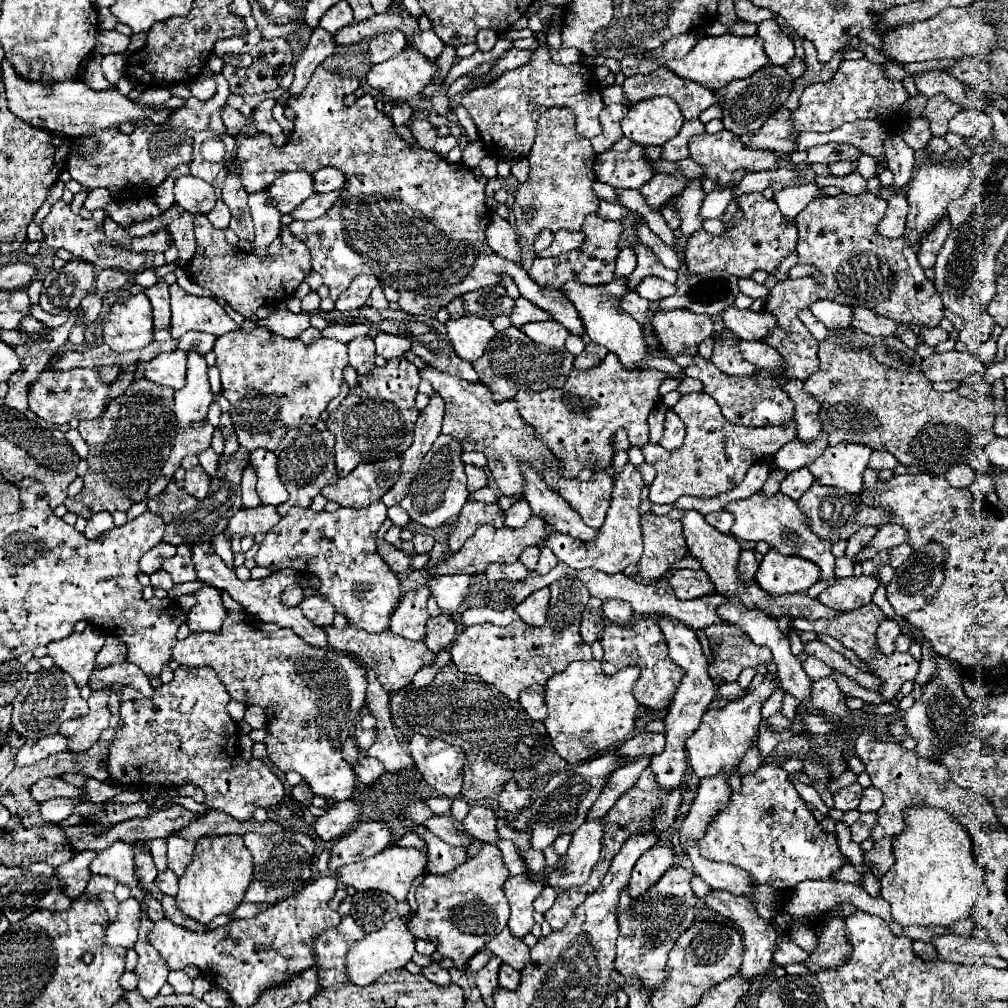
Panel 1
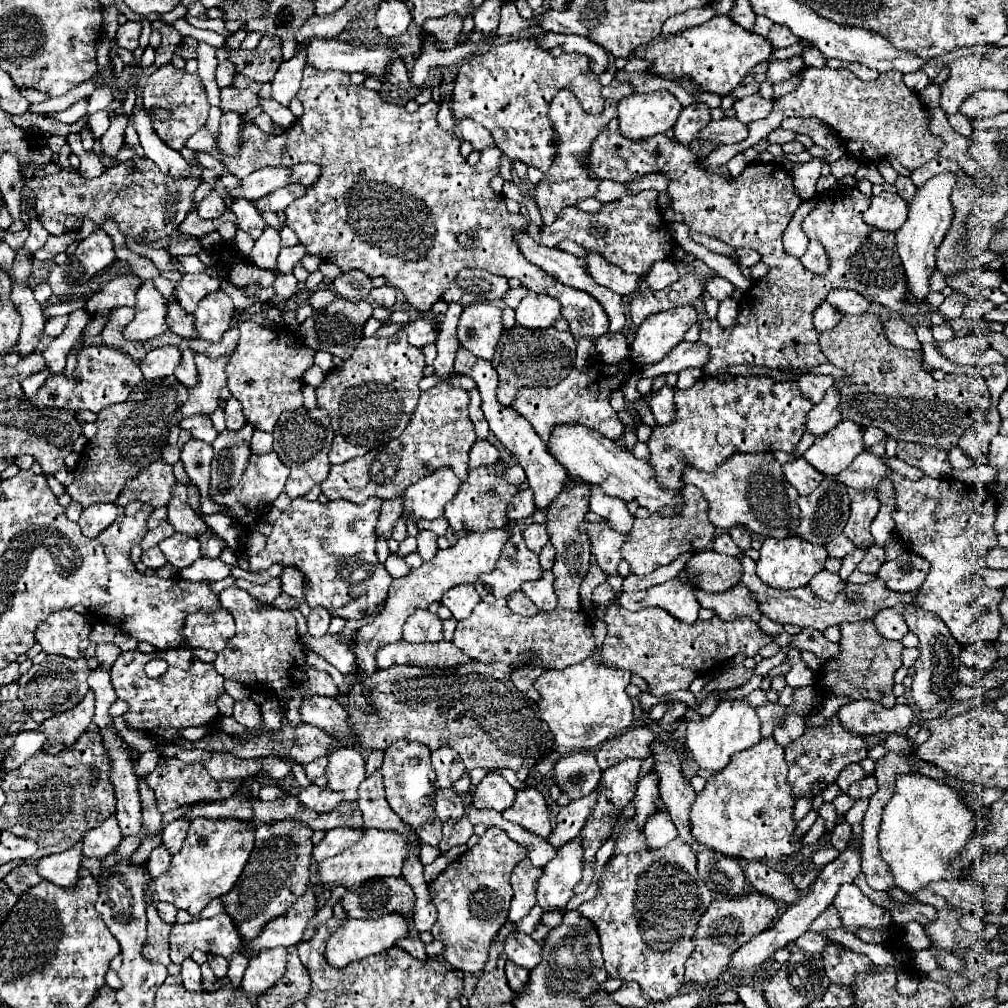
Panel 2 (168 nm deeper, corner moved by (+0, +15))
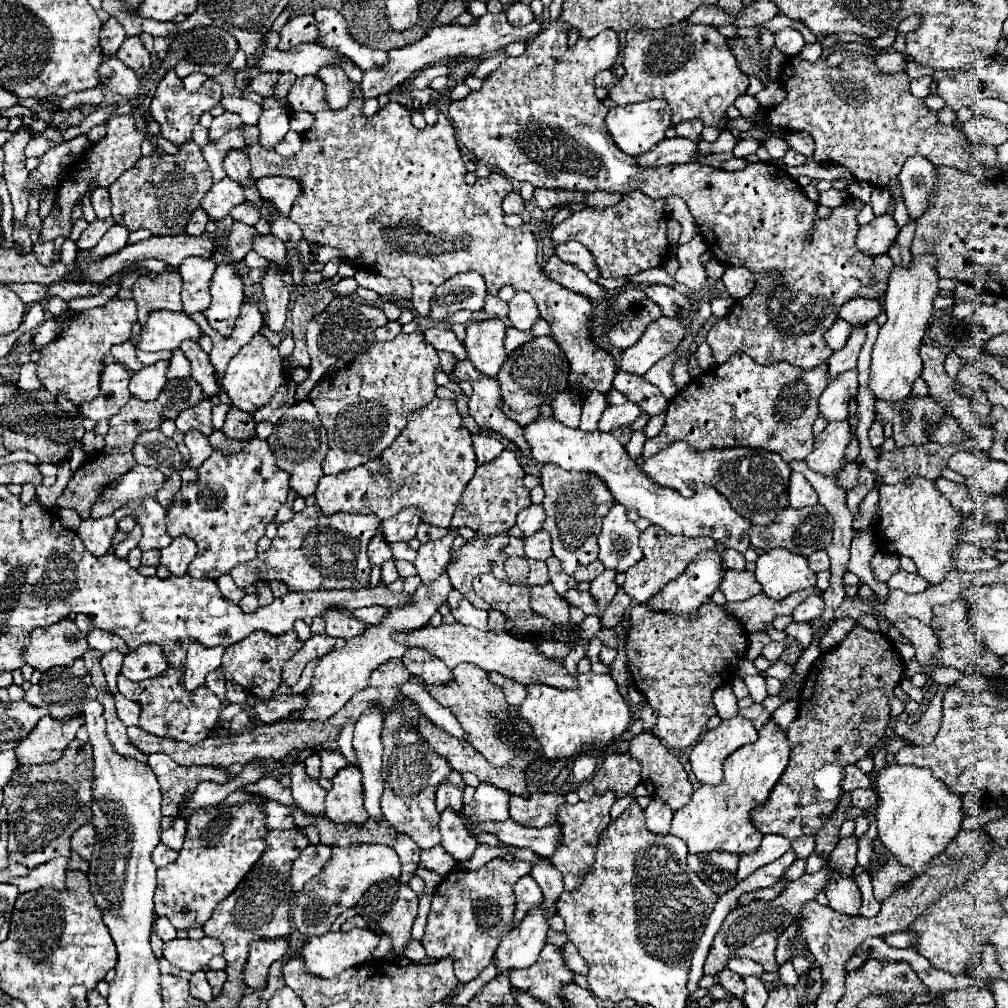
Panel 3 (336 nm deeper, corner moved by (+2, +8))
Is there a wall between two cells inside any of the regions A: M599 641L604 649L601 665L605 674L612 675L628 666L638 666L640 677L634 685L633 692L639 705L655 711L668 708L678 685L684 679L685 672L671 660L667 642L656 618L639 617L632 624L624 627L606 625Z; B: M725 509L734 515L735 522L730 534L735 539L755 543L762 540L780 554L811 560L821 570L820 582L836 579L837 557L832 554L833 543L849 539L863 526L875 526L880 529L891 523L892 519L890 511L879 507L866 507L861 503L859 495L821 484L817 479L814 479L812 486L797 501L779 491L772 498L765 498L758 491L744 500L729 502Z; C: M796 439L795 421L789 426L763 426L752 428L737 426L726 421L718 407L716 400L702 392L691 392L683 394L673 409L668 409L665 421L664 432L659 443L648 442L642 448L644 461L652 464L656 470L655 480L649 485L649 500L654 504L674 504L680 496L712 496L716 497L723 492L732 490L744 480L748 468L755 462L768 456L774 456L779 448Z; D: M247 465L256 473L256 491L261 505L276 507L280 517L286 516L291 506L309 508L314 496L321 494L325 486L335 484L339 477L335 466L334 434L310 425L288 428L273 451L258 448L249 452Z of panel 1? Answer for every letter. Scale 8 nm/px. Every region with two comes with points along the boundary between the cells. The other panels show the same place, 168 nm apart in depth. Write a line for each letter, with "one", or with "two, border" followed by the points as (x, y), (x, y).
A: one
B: two, border (797, 500), (799, 508), (809, 517), (811, 528), (820, 537), (829, 539), (832, 543)
C: two, border (673, 409), (685, 427), (683, 444), (676, 449), (670, 450), (658, 443)
D: two, border (273, 451), (276, 457), (277, 476), (288, 494), (288, 497), (276, 507)

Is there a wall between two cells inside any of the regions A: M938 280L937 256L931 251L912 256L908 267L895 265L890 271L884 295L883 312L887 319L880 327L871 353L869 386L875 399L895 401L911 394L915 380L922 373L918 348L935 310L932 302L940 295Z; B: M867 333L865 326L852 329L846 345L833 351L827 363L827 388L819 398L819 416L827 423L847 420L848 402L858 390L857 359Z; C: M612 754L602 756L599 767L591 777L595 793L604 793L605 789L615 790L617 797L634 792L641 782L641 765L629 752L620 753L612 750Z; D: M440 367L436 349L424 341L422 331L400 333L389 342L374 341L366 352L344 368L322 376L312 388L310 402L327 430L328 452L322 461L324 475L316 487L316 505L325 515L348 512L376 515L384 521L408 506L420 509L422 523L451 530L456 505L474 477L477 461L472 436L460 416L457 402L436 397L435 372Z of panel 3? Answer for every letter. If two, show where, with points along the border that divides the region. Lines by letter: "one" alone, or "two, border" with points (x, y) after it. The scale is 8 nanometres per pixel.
A: one
B: two, border (856, 369), (844, 371), (827, 385)
C: one
D: two, border (435, 397), (407, 419), (407, 423), (401, 432), (376, 457), (353, 468), (325, 475)

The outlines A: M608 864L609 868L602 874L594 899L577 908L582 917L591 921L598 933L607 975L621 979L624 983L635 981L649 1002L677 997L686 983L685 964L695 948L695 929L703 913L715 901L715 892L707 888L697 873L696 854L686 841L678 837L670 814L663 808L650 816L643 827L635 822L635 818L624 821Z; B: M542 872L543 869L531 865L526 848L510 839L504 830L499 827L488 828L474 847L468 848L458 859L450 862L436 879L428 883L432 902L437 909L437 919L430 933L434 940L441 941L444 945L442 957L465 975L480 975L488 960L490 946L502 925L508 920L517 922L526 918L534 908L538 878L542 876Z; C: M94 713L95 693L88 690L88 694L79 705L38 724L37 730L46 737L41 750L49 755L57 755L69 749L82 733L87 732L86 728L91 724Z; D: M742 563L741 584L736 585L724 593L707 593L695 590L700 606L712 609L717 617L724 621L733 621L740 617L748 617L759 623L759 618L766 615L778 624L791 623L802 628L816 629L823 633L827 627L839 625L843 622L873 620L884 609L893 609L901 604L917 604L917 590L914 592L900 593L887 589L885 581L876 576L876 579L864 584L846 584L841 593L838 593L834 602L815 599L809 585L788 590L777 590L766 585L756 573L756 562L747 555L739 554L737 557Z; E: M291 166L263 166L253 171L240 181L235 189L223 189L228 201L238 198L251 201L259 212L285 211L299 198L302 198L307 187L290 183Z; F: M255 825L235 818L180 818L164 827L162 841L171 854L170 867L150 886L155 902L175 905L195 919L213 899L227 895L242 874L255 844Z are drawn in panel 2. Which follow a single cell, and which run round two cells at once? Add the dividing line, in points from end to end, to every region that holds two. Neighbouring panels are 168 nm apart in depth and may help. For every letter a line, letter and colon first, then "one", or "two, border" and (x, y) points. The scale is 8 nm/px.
A: two, border (642, 827), (645, 843), (649, 847), (657, 848), (677, 837)
B: two, border (527, 858), (520, 860), (511, 870), (509, 882), (512, 897), (508, 909), (509, 919)
C: one
D: two, border (741, 584), (754, 595), (762, 614)
E: two, border (290, 183), (275, 188), (253, 202)
F: two, border (190, 820), (183, 844), (171, 856)

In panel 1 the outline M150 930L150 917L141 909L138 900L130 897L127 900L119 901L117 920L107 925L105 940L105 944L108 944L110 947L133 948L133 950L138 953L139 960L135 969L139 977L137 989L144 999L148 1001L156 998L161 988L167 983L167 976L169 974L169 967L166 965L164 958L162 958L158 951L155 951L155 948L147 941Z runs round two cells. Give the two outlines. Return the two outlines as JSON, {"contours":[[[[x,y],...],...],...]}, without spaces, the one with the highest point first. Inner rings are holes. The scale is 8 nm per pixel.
{"contours":[[[[133,897],[119,901],[118,917],[116,922],[107,925],[105,944],[110,947],[133,948],[139,938],[141,911],[140,903]]],[[[141,911],[141,923],[139,925],[139,938],[133,950],[138,953],[139,960],[136,966],[136,973],[139,981],[137,989],[146,1000],[154,1000],[164,984],[167,983],[169,967],[164,958],[147,941],[151,930],[150,917]]]]}

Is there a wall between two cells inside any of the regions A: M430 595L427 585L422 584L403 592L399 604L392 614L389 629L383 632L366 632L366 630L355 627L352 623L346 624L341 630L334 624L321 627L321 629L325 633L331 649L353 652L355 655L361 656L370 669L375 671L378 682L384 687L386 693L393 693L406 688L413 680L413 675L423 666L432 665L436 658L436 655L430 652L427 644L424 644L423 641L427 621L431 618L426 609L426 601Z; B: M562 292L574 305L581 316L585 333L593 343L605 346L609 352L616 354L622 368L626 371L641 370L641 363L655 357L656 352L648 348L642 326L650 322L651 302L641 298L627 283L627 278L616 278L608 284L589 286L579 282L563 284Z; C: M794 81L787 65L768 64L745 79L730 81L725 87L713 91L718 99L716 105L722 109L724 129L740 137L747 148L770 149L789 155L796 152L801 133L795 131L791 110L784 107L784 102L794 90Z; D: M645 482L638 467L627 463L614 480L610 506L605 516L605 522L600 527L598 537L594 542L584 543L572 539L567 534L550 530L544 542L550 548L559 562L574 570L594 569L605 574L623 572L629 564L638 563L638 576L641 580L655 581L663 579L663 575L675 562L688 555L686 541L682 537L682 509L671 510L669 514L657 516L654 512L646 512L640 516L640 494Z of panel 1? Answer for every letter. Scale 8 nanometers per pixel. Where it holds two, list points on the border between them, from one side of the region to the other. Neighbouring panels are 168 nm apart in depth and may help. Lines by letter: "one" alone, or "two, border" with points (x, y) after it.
A: two, border (389, 629), (407, 639), (422, 641)
B: two, border (631, 290), (627, 291), (620, 298), (620, 306), (641, 326)
C: two, border (783, 107), (780, 107), (758, 129), (738, 136)
D: two, border (641, 516), (642, 550), (638, 563)

